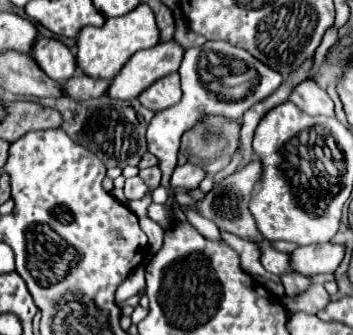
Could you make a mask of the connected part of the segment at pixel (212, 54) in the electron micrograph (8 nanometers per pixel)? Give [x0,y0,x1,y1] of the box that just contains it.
[146,42,283,182]

